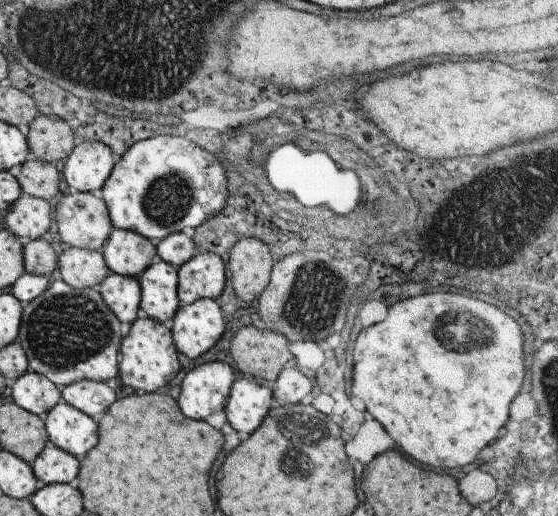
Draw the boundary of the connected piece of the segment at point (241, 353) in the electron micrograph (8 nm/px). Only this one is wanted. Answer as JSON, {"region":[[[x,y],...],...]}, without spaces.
{"region":[[[257,322],[241,327],[229,341],[230,354],[239,370],[258,380],[276,380],[293,354],[287,349],[288,338],[263,328]]]}

